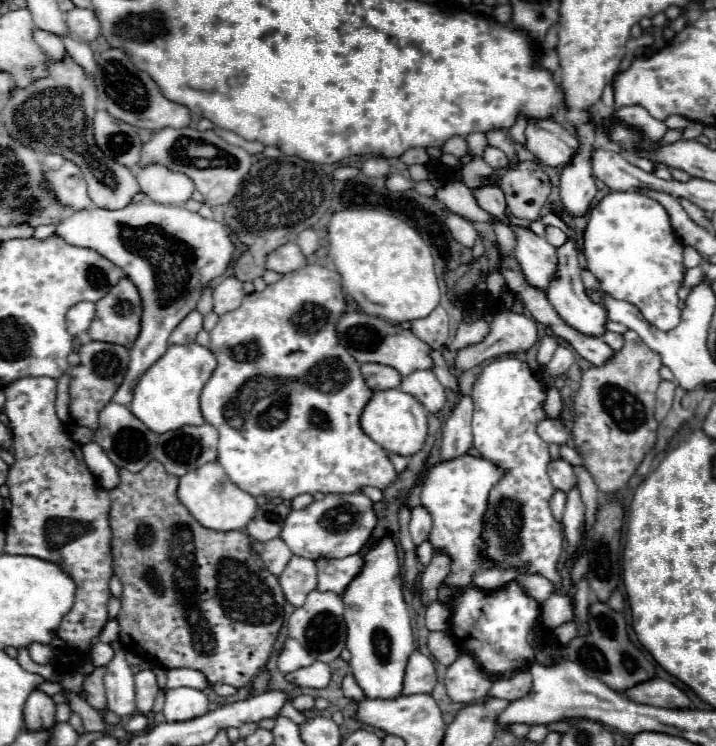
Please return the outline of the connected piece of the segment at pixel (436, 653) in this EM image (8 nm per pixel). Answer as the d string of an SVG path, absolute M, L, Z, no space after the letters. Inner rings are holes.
M432 632L428 636L428 648L432 652L432 658L436 662L442 662L444 666L454 662L456 656L460 654L454 640L450 636L446 636L446 632Z

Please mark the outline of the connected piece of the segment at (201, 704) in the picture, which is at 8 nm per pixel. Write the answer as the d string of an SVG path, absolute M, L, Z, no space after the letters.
M174 688L166 690L166 702L164 702L164 718L166 722L180 722L180 720L192 720L208 712L208 698L202 690L194 688Z

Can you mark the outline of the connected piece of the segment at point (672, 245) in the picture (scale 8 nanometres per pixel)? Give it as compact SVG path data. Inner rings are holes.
M628 190L628 192L610 192L602 198L602 202L590 212L588 226L584 232L584 254L588 270L600 282L600 288L618 300L626 300L640 308L644 318L656 326L658 330L672 330L680 322L680 308L678 308L678 288L684 280L684 262L682 262L684 246L674 234L670 226L668 212L650 196Z

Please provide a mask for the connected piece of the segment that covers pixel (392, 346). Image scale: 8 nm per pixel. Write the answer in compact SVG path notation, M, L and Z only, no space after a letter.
M346 312L342 320L338 322L338 338L340 344L358 360L358 362L378 362L396 368L402 376L408 376L410 372L428 368L434 368L432 360L432 348L418 340L410 330L402 328L400 324L392 324L386 318L370 316L364 312Z

